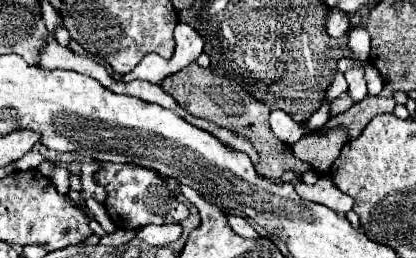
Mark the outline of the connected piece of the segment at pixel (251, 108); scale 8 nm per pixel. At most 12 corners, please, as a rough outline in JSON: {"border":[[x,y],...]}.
{"border":[[189,64],[161,88],[189,114],[247,138],[259,176],[311,170],[269,128],[269,108]]}

